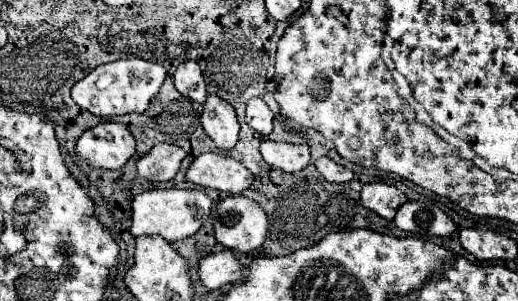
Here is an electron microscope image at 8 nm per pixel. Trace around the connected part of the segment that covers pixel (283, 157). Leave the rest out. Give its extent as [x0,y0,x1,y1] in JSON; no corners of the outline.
[261,141,311,173]

